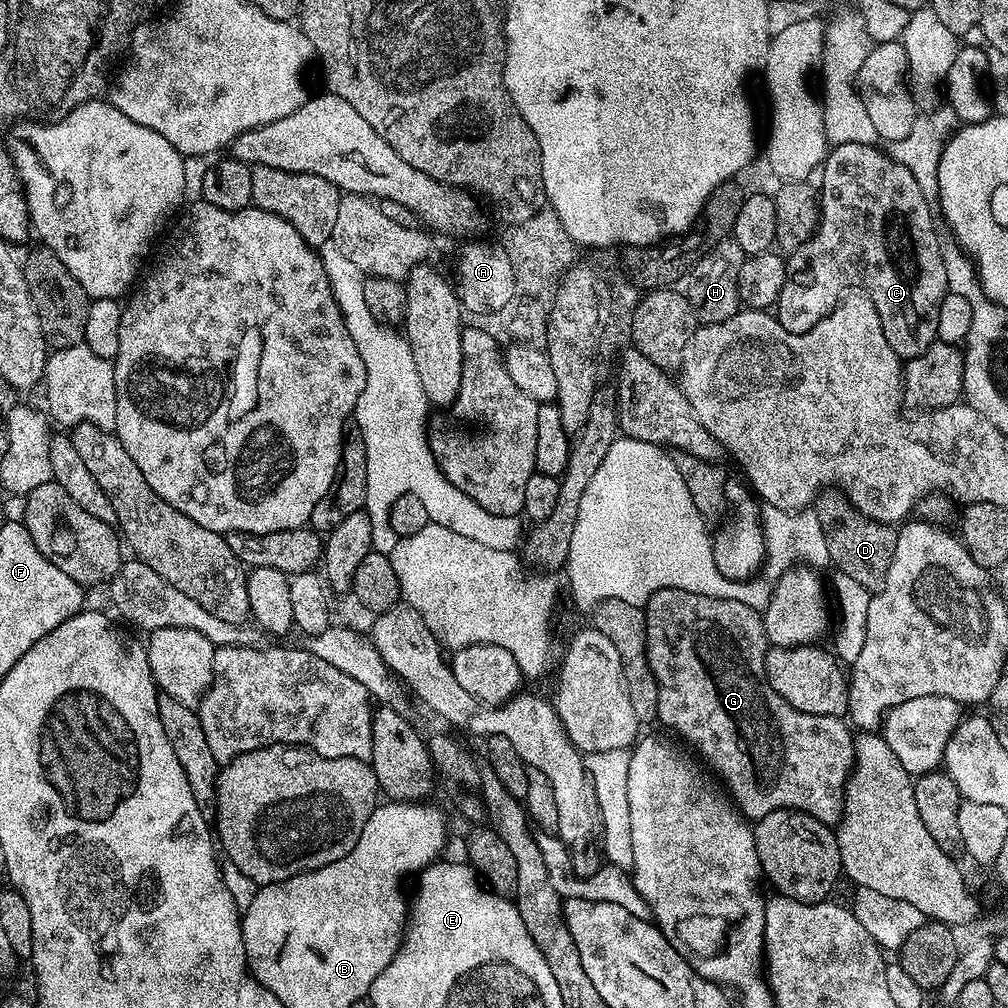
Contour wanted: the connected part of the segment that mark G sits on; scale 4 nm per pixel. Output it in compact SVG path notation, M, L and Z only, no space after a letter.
M658 588L647 597L644 617L649 653L680 652L680 660L664 660L655 669L660 687L656 720L694 750L719 777L740 813L755 822L774 810L793 808L823 824L839 825L844 813L844 790L856 760L853 729L838 716L815 716L794 710L794 706L770 686L764 669L770 645L763 615L750 606L742 606L742 602L699 596L677 588Z

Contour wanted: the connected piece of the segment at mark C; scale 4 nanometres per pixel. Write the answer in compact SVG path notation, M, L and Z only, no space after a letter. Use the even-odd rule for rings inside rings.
M876 144L835 145L825 156L819 176L820 225L805 244L787 257L786 278L774 305L776 320L794 334L810 331L840 303L842 293L849 287L848 280L853 280L856 283L853 285L859 286L874 302L874 310L878 310L878 318L882 318L886 342L890 342L905 361L913 360L936 343L939 307L949 293L944 248L936 237L936 224L932 221L933 205L922 194L922 186L918 186L914 174Z

